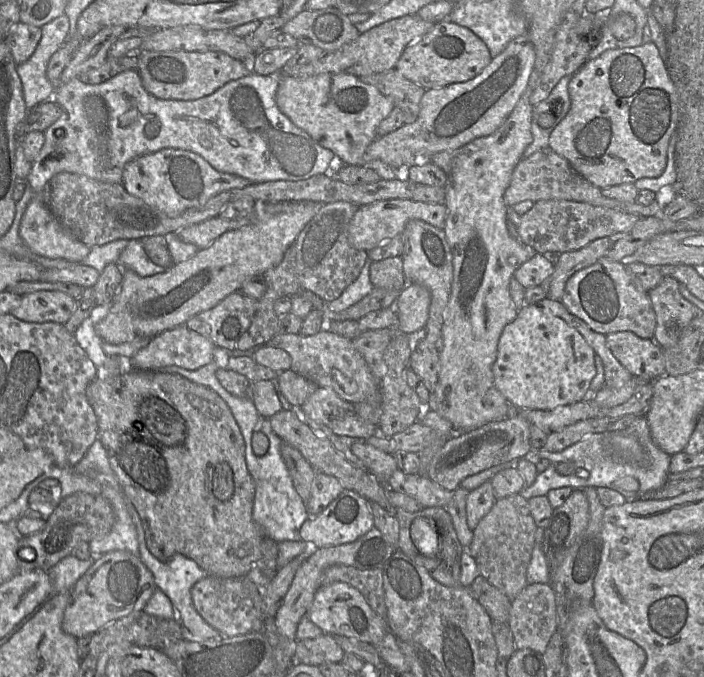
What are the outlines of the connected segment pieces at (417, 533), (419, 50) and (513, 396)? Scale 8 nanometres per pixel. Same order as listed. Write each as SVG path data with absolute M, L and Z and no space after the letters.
M444 507L421 508L416 512L395 509L399 522L399 540L396 546L417 564L428 570L430 575L447 587L460 586L461 554L464 547L460 544L450 514Z
M444 19L403 51L395 70L411 82L431 90L473 79L492 59L488 47L475 33Z
M536 303L525 304L516 318L504 327L499 338L497 357L492 366L495 386L516 409L553 410L572 404L590 395L590 383L596 375L595 354L584 337L564 320Z

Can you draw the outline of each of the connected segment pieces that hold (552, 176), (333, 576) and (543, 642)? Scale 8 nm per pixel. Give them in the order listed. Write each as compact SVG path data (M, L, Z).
M550 147L540 149L528 158L522 158L515 167L509 186L504 193L504 201L508 207L531 200L570 200L585 202L594 206L615 209L639 217L662 217L661 207L657 202L650 205L642 205L638 202L626 203L615 199L607 198L602 194L602 189L590 183L581 176L570 163L562 156L554 152Z
M336 564L323 572L320 586L326 586L334 582L344 582L359 590L371 608L382 619L386 618L387 607L382 568L363 570L353 566Z
M546 583L528 584L512 601L507 621L514 637L516 650L531 649L543 654L557 629L555 591Z

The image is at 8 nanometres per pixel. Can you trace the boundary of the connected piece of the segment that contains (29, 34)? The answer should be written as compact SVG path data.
M22 21L10 29L5 40L16 65L26 62L32 56L41 36L40 27Z

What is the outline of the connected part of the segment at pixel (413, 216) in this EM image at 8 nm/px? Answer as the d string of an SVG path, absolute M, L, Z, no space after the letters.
M391 199L360 206L350 221L348 239L359 250L370 251L382 243L402 234L410 220L422 220L436 228L444 229L447 208L442 204L429 204L411 199Z

